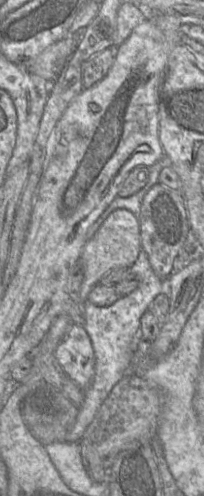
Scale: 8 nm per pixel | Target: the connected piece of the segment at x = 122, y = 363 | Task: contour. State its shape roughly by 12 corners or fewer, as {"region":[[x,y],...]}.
{"region":[[144,249],[137,289],[112,305],[82,303],[95,375],[63,442],[78,443],[130,373],[141,317],[163,292]]}

